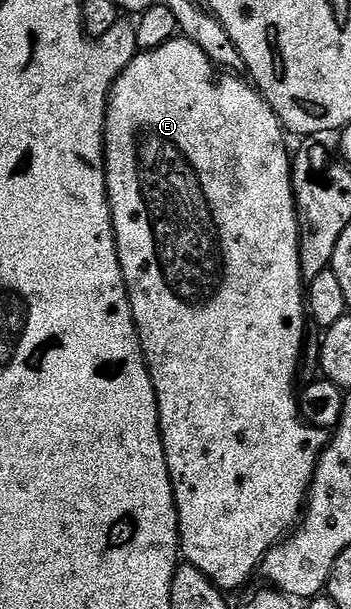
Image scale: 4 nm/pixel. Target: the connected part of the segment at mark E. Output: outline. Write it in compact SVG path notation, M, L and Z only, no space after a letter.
M177 35L177 36L175 36L175 37L173 37L173 38L172 38L172 40L170 40L170 41L167 41L167 42L166 42L166 43L162 43L162 47L154 47L154 48L153 48L153 49L146 49L146 50L143 50L143 51L140 51L140 52L137 52L137 54L136 54L136 58L135 58L135 59L133 59L133 61L132 61L132 62L131 62L131 63L130 63L130 64L128 64L128 66L127 66L127 67L125 67L125 68L124 68L124 70L123 70L123 71L121 71L121 72L120 72L120 74L119 74L119 75L118 75L118 79L117 79L117 80L116 80L116 82L114 82L114 83L113 83L113 84L112 84L112 90L110 90L110 92L109 92L109 93L108 93L108 110L107 110L107 111L106 111L106 121L105 121L105 123L104 123L104 166L105 166L105 167L106 167L106 187L107 187L107 188L108 188L108 202L109 202L109 203L110 203L110 211L111 211L111 212L112 212L112 230L113 230L113 231L114 231L114 235L115 235L115 236L116 236L116 250L117 250L117 251L118 251L118 259L119 259L119 260L120 260L120 266L121 266L121 267L122 267L122 275L123 275L123 276L124 276L124 282L125 282L125 283L126 283L126 287L127 287L127 288L128 288L128 298L129 298L129 299L130 299L130 307L131 307L131 308L132 308L132 321L133 321L133 323L134 323L134 324L135 324L135 325L136 325L136 330L137 330L137 331L138 331L138 339L139 339L139 340L140 340L140 346L141 346L141 347L142 347L142 351L143 351L143 352L144 352L144 362L145 362L145 363L146 363L146 364L147 364L147 365L148 365L148 370L149 370L149 371L150 371L150 375L151 375L151 376L152 376L152 382L153 382L153 383L154 383L154 391L155 391L155 392L156 392L156 398L157 398L157 399L158 399L158 411L159 411L159 412L160 412L160 434L161 434L161 435L162 435L162 444L163 444L163 445L164 445L164 450L165 450L165 451L166 451L166 463L167 463L167 464L168 464L168 470L169 470L169 471L170 471L170 483L171 483L171 484L172 484L172 490L173 490L173 491L174 491L174 499L175 499L175 500L176 500L176 510L177 510L177 511L178 511L178 523L179 523L179 524L180 524L180 552L181 552L181 554L182 554L182 557L183 557L183 560L184 560L184 561L185 561L185 562L187 562L187 564L189 564L189 565L193 565L193 566L194 566L194 567L198 567L198 571L202 571L202 575L206 575L206 576L207 576L207 577L208 577L208 578L210 578L210 580L211 580L211 581L213 581L213 582L214 582L214 583L215 583L215 585L217 585L217 586L218 586L218 588L219 588L219 589L220 589L220 590L222 590L222 591L229 591L229 590L228 590L228 589L236 589L236 588L238 588L238 587L239 587L239 585L244 585L244 584L246 584L246 583L247 583L247 581L248 581L248 576L250 576L250 575L251 575L251 573L253 573L253 574L255 574L255 573L256 573L256 572L257 572L257 570L259 570L259 567L260 567L260 562L261 562L261 561L263 561L263 560L264 560L264 557L265 557L265 556L266 556L266 555L267 555L267 554L268 554L268 552L269 552L269 551L271 551L271 549L272 549L272 548L274 548L274 546L275 546L275 545L278 545L278 544L280 544L280 542L281 542L281 541L283 541L283 540L284 540L284 538L285 538L285 537L287 537L287 536L289 536L289 534L291 534L291 532L292 532L292 530L293 530L293 529L294 529L294 528L295 528L295 527L296 527L296 525L297 525L297 523L298 523L298 522L299 522L299 520L300 520L300 518L301 518L301 516L302 516L302 514L303 514L303 511L304 511L304 503L305 503L305 501L306 501L306 500L307 500L307 494L308 494L308 488L309 488L309 486L311 486L311 485L312 485L312 475L313 475L313 471L314 471L314 470L315 470L315 469L316 469L316 460L318 460L318 459L319 459L319 457L320 457L320 453L321 453L321 452L322 452L322 451L323 451L323 450L324 450L324 446L325 446L325 444L326 444L326 433L325 433L325 430L323 430L323 429L315 429L315 428L314 428L314 427L313 427L313 426L312 426L312 425L307 425L307 423L305 423L305 422L304 422L304 421L303 421L303 420L302 420L302 418L300 418L300 408L299 408L299 402L298 402L298 384L297 384L297 385L296 385L296 373L297 373L297 377L298 377L298 372L299 372L299 371L300 371L300 370L301 370L301 367L302 367L302 354L303 354L303 351L304 351L304 343L305 343L305 340L306 340L306 334L304 334L304 321L305 321L305 325L306 325L306 283L305 283L305 282L304 282L304 280L303 280L303 279L302 279L302 271L301 271L301 270L300 270L300 260L299 260L299 259L298 259L298 235L299 235L299 234L300 234L300 232L299 232L299 231L298 231L298 219L297 219L297 218L296 218L296 200L295 200L295 199L294 199L294 191L293 191L293 190L292 190L292 157L291 157L291 156L290 156L290 149L289 149L289 153L288 153L288 149L287 149L287 147L286 147L286 146L284 146L284 137L285 137L285 138L286 138L286 130L285 130L285 128L284 128L284 126L283 126L283 125L281 125L281 123L280 123L280 121L279 121L279 119L277 119L277 118L276 118L276 112L275 112L275 111L274 111L274 110L272 110L272 109L271 109L271 107L270 107L270 106L269 106L269 105L268 105L268 103L267 103L267 101L265 101L265 99L264 99L264 96L262 96L262 95L261 95L261 93L260 93L260 90L259 90L259 89L257 89L257 88L255 88L255 87L253 87L253 86L252 86L252 85L251 85L251 84L249 84L249 82L248 82L248 81L247 81L247 80L244 80L244 81L245 81L245 82L244 82L244 81L240 81L240 80L244 80L244 79L241 79L241 78L240 78L240 77L239 77L239 76L236 76L236 75L233 75L233 74L231 74L231 73L225 73L225 72L223 72L223 71L221 71L221 70L219 70L219 69L217 69L217 68L216 68L216 65L215 65L215 63L213 63L213 61L211 61L211 60L210 60L210 59L206 59L206 54L204 54L204 52L203 52L203 51L202 51L202 47L198 47L198 43L190 43L190 39L186 39L186 38L185 38L185 37L181 37L181 36L179 36L179 35Z

